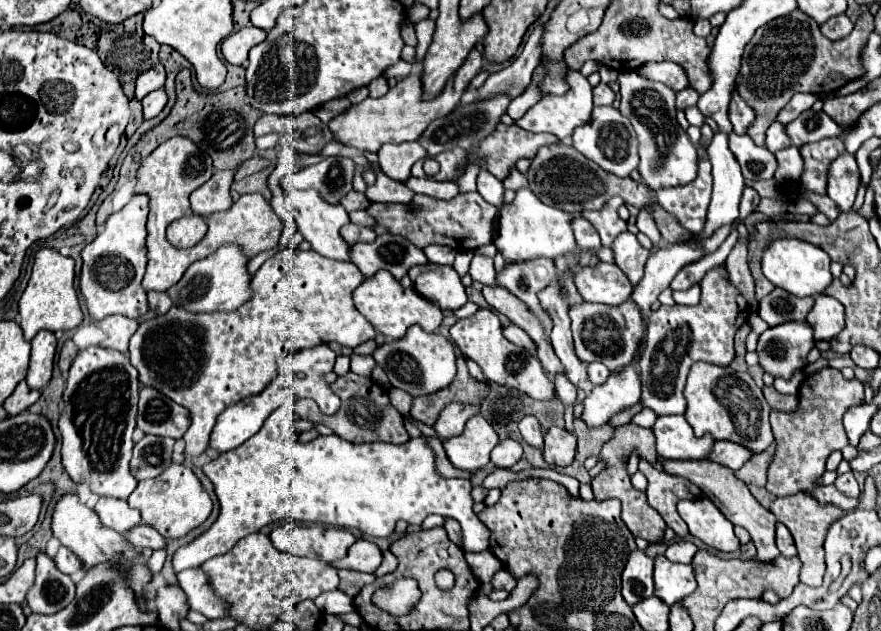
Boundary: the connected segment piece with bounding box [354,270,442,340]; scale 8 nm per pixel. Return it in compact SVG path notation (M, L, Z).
M378 270L374 278L366 278L356 290L354 290L354 304L360 310L360 314L388 340L402 338L408 330L408 326L418 324L426 332L436 332L436 328L442 322L442 310L434 304L428 302L424 296L416 294L414 288L404 288L392 274L386 270Z

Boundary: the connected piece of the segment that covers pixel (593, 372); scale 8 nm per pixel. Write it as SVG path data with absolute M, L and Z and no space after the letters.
M592 362L592 364L588 364L588 376L590 376L590 382L592 382L594 386L604 384L606 378L608 378L608 374L610 374L610 370L608 370L602 362Z

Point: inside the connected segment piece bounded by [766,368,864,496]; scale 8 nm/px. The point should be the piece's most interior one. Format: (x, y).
(805, 438)

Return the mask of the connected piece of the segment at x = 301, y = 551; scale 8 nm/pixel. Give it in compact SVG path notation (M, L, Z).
M286 522L272 530L270 540L274 548L288 552L292 556L308 556L320 558L324 562L342 560L348 548L356 542L354 534L344 528L326 528L316 526L300 526L294 522Z

